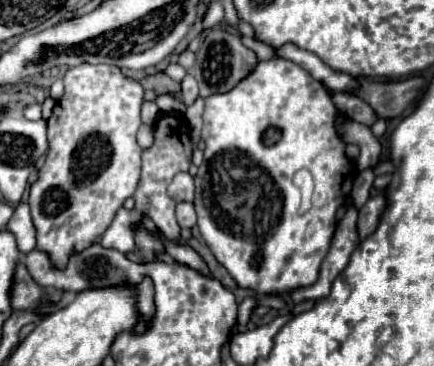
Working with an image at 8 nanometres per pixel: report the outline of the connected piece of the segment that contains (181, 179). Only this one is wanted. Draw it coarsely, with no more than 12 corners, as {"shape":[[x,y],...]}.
{"shape":[[176,174],[170,194],[176,202],[194,200],[194,178]]}

